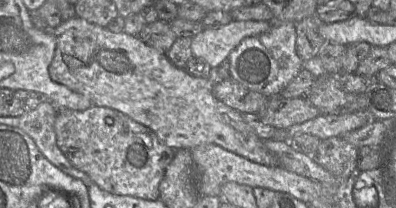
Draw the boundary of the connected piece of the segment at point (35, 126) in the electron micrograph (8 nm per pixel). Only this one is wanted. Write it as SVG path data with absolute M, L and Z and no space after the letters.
M45 101L36 109L26 111L20 116L18 128L33 139L43 156L53 165L89 187L94 184L90 177L75 168L57 145L55 133L57 111L50 101Z

